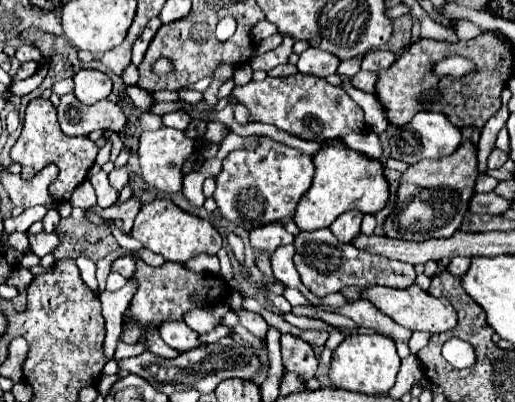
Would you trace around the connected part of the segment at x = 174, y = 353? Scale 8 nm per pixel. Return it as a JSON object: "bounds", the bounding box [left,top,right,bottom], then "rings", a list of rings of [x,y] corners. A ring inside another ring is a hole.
{"bounds":[146,328,181,359],"rings":[[[150,328],[150,332],[146,335],[146,350],[164,358],[173,359],[181,354],[180,351],[168,346],[159,336],[158,330]]]}

